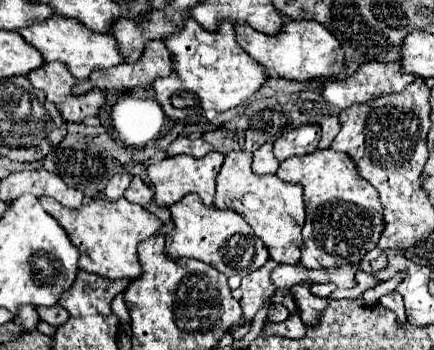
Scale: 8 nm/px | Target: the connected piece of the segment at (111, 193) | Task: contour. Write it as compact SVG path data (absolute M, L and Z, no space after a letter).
M123 173L123 175L113 175L113 179L111 179L111 181L107 183L107 187L105 187L107 201L117 201L117 199L121 199L129 185L131 185L131 175L127 175L127 173Z

